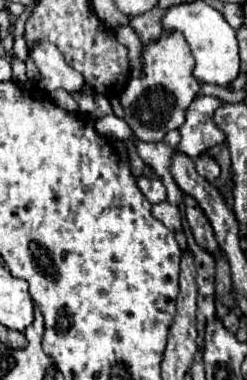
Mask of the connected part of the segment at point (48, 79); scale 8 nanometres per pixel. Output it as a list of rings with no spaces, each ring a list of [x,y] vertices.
[[[49,41],[35,43],[35,47],[29,51],[29,57],[33,59],[33,63],[39,69],[39,75],[41,75],[39,87],[41,89],[55,91],[61,87],[69,93],[77,93],[85,85],[83,75],[65,63],[61,51],[53,43],[49,43]]]

